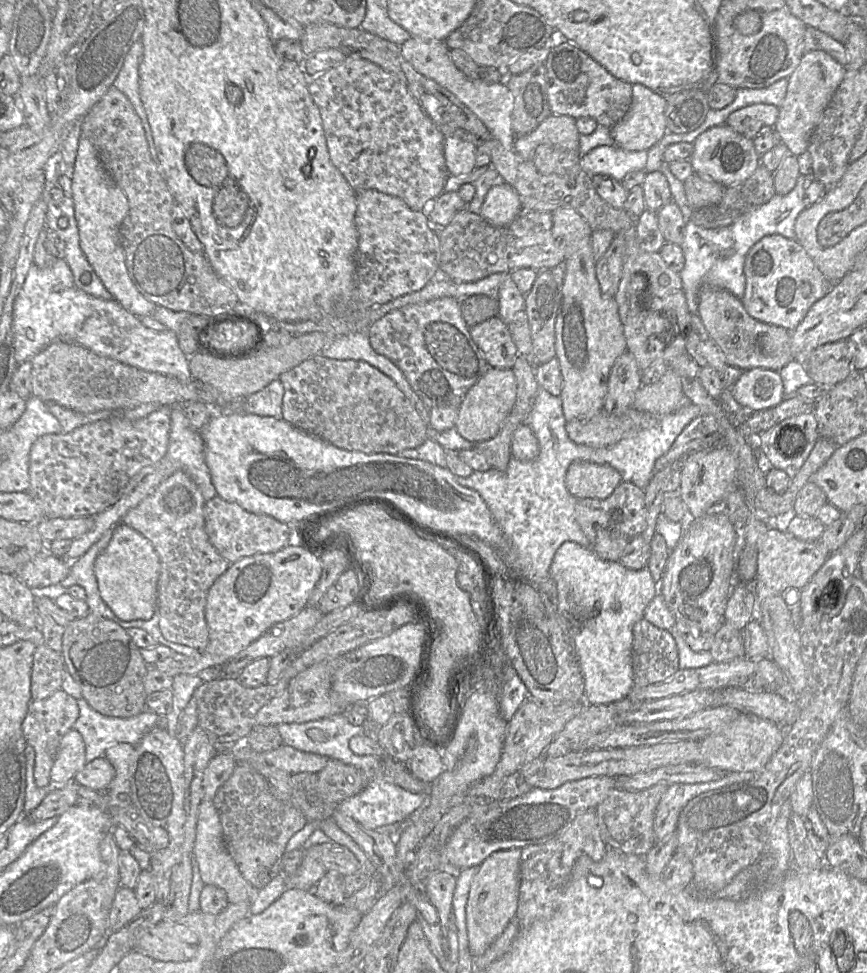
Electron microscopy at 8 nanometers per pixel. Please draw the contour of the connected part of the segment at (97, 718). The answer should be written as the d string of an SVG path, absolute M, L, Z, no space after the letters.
M84 698L77 699L79 717L74 723L74 729L83 737L86 749L86 761L104 757L105 751L119 743L129 743L136 746L141 739L155 728L167 730L167 716L160 716L150 710L144 709L141 713L130 718L118 718L102 715L90 707Z

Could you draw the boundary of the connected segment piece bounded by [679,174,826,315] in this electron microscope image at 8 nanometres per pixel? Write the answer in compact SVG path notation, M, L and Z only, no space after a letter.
M800 174L789 193L775 194L768 202L745 213L728 226L705 229L692 221L685 223L684 237L680 244L684 265L679 276L690 314L698 315L699 291L704 285L725 289L742 299L745 291L744 261L749 249L767 235L778 234L787 239L795 239L796 218L805 208L817 202L825 191L825 187L812 174Z

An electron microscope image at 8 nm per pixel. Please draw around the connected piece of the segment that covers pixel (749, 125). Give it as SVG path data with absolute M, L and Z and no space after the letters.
M752 104L733 111L725 125L748 139L753 139L764 129L773 128L779 108L768 104Z

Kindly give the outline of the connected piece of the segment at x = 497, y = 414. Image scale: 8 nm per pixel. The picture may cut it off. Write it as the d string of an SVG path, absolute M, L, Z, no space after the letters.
M489 368L462 400L455 424L458 434L473 444L494 438L514 407L516 393L515 376L511 369Z

